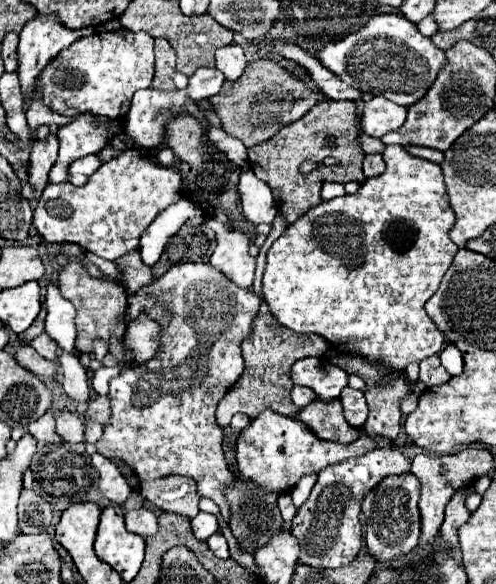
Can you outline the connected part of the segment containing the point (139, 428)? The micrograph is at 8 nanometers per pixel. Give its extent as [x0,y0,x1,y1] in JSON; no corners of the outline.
[95,263,261,525]

